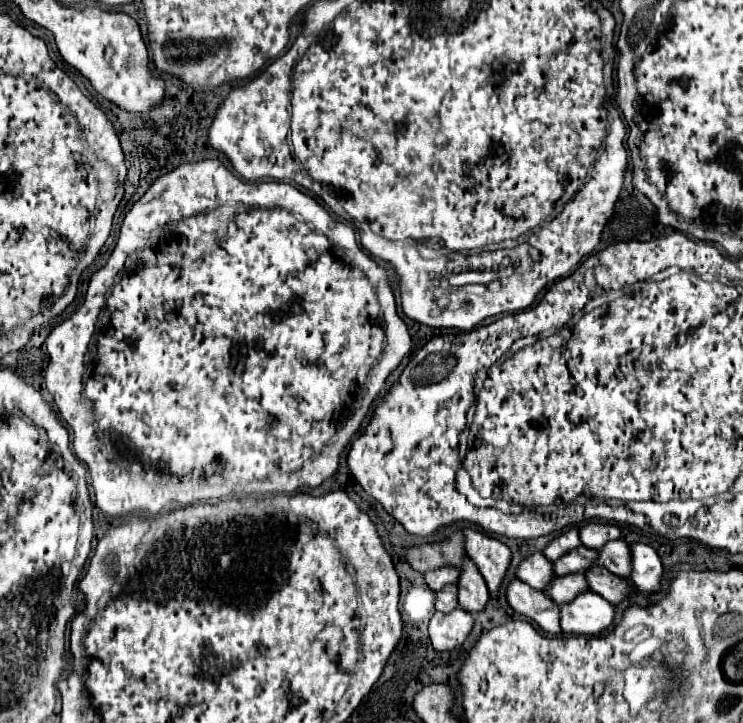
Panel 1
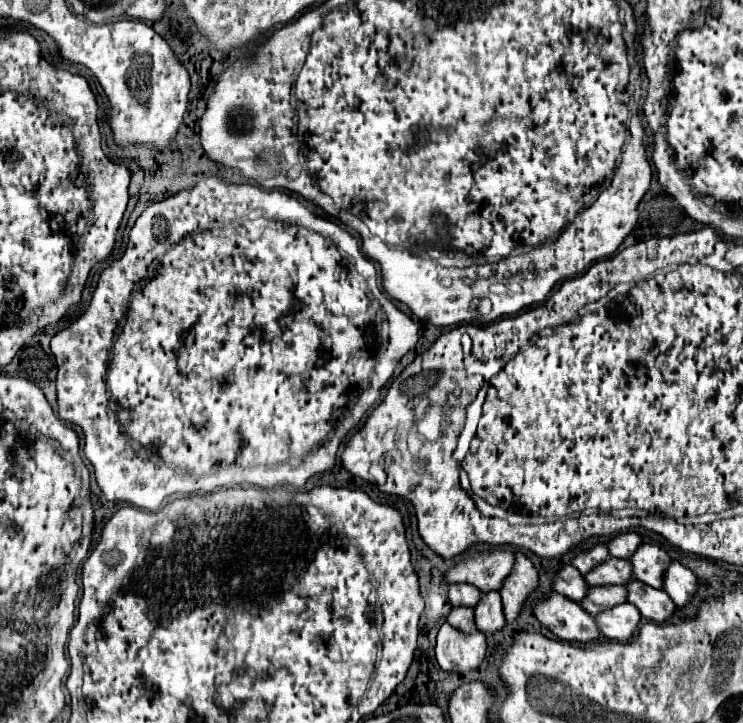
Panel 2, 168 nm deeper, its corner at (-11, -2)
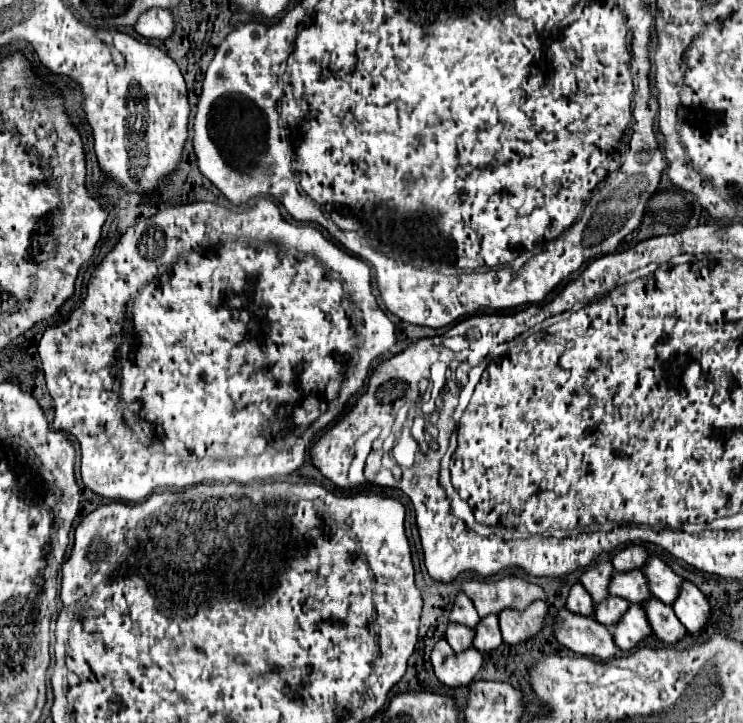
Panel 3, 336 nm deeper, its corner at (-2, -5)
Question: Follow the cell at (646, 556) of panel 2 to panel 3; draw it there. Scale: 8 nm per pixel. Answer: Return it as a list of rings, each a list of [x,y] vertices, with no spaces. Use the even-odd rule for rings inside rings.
[[[650,558],[644,566],[644,574],[648,578],[648,586],[654,598],[658,598],[664,604],[674,604],[674,598],[678,598],[678,586],[682,586],[682,578],[670,570],[662,560]]]

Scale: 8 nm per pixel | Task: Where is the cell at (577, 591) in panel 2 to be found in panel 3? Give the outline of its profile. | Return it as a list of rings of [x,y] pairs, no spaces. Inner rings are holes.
[[[574,584],[570,588],[570,596],[568,596],[568,610],[574,614],[582,614],[582,616],[592,616],[594,612],[594,602],[590,598],[590,594],[584,590],[582,584]]]

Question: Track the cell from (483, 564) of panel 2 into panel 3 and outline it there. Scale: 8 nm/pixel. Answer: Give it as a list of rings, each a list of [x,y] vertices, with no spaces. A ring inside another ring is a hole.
[[[514,576],[488,582],[466,580],[462,582],[462,590],[470,596],[482,618],[488,614],[500,614],[506,608],[524,610],[526,606],[530,606],[530,602],[546,600],[546,594],[540,586]]]

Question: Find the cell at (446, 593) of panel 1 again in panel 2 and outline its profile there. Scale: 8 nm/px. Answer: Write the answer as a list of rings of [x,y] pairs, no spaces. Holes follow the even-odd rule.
[[[453,607],[447,621],[461,631],[475,631],[473,609],[469,609],[469,607]]]

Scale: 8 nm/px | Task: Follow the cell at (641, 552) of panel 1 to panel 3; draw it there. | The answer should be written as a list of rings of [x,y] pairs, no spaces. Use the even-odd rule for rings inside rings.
[[[684,582],[682,592],[672,608],[678,620],[688,628],[690,634],[700,632],[708,624],[710,614],[712,614],[708,598],[690,582]]]

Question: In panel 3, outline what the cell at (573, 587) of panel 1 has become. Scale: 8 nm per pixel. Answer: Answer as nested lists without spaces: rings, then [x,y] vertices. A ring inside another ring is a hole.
[[[608,596],[604,602],[596,604],[596,610],[594,610],[594,620],[598,620],[600,624],[604,626],[616,626],[618,618],[622,618],[622,614],[630,608],[630,602],[626,602],[624,598],[614,598],[614,596]]]

